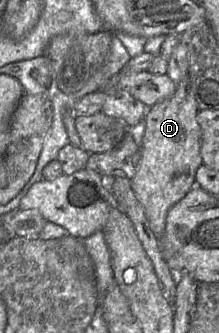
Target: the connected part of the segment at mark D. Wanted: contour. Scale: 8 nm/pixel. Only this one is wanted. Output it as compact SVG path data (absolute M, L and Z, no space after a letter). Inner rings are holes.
M187 76L176 86L172 97L150 107L145 116L145 132L136 166L130 173L130 181L157 239L164 234L168 211L196 185L195 174L202 164L201 128L196 120L198 111L191 81Z

